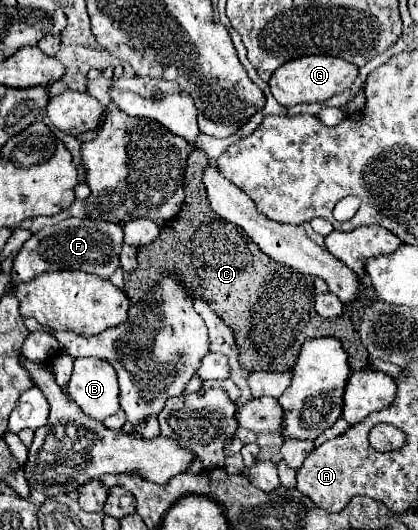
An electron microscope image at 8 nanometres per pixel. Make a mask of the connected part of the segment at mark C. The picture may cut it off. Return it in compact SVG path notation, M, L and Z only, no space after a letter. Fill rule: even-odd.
M200 149L188 155L184 177L186 207L164 225L156 241L138 249L138 269L124 273L124 291L132 303L144 299L148 287L160 277L158 273L174 269L188 283L186 287L192 289L192 295L198 299L204 297L204 301L208 301L208 305L232 327L240 347L240 363L248 373L292 369L302 343L314 337L340 339L348 353L350 369L366 369L368 351L360 343L354 325L348 319L324 319L316 313L314 279L286 265L276 265L276 261L266 257L240 227L224 221L210 209L202 185L202 173L208 163L210 161Z

